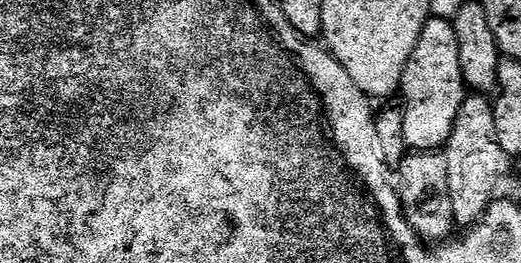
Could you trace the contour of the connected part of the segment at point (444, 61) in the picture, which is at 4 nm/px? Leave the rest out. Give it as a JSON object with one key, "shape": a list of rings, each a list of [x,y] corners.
{"shape":[[[431,16],[424,23],[424,31],[420,31],[420,39],[404,67],[401,100],[404,102],[404,139],[407,146],[414,151],[438,151],[445,146],[452,135],[452,127],[456,123],[456,115],[460,115],[460,107],[468,96],[466,80],[460,71],[460,47],[456,43],[456,31],[453,20]]]}

